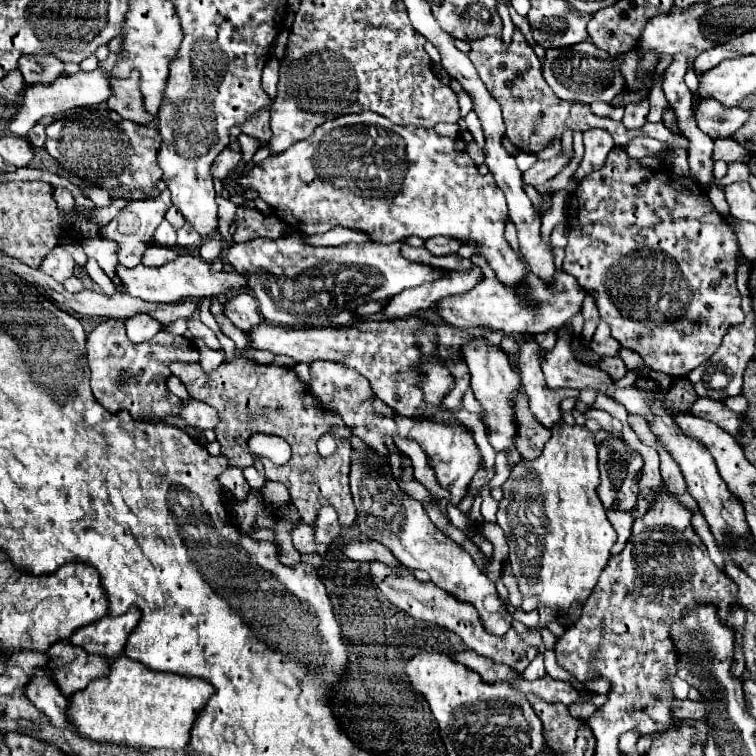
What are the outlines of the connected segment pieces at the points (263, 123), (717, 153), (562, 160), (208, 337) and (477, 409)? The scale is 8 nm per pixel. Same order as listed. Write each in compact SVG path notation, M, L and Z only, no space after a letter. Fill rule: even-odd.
M269 110L259 112L259 116L253 116L251 120L247 120L247 124L243 124L243 134L253 136L255 140L259 140L259 144L267 144L271 138L271 128L269 128Z
M733 138L727 140L714 140L713 160L723 160L723 162L733 162L733 160L747 160L747 150ZM743 152L743 154L741 154ZM743 156L743 158L739 158Z
M555 156L551 160L537 160L537 164L533 168L523 172L523 184L541 186L547 180L551 180L553 176L557 176L565 164L567 164L565 156Z
M188 320L188 330L195 338L202 339L212 349L220 349L220 342L216 334L200 320Z
M471 389L467 390L463 396L463 407L477 414L480 419L482 418L483 409Z

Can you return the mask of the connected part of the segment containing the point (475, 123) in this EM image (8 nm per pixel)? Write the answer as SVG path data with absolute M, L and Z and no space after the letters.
M471 110L469 114L467 114L467 118L465 118L465 124L467 124L467 128L471 130L471 134L475 136L475 140L477 140L477 144L481 146L481 150L485 148L485 138L483 138L483 128L481 128L481 120L479 120L479 116Z

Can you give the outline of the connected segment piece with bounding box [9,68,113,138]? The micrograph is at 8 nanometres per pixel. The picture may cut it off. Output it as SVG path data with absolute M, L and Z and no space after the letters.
M97 68L93 72L77 72L77 74L63 72L63 76L59 76L59 80L55 80L49 86L27 88L27 92L23 94L23 108L17 108L17 116L9 122L9 130L15 136L25 138L27 132L31 130L31 126L43 116L57 116L59 112L65 112L71 108L81 108L81 106L105 102L111 98L111 92L113 92L109 80L111 80L111 74L105 72L103 68Z

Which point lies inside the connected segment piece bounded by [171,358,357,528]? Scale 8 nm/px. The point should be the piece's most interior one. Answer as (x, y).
(249, 397)

